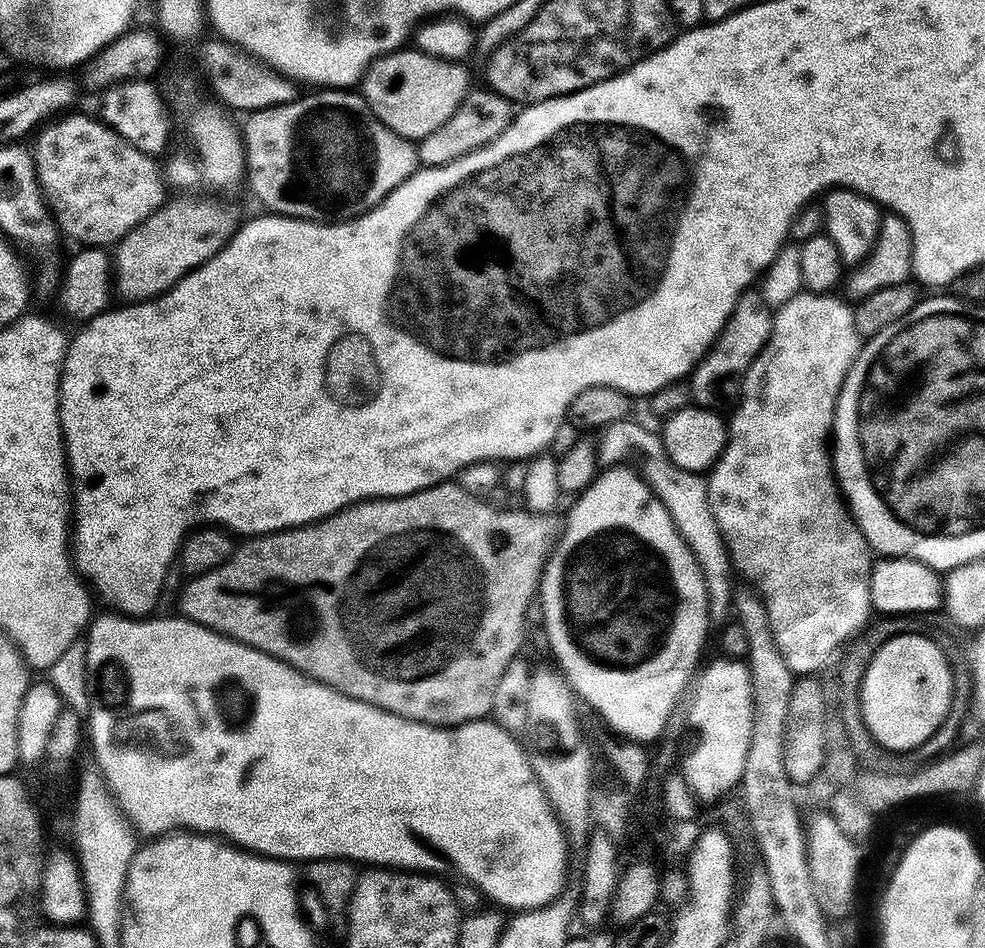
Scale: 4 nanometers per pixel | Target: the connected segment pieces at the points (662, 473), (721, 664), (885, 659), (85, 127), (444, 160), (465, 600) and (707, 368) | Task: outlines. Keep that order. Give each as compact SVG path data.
M635 418L622 422L614 422L609 428L599 433L600 440L595 441L596 459L604 466L638 466L644 481L652 488L652 492L666 506L670 518L674 518L674 526L678 534L690 546L698 566L702 570L702 578L706 582L708 595L708 614L713 621L724 622L729 619L732 607L733 589L728 588L728 568L733 567L732 557L728 555L728 546L724 543L724 535L720 533L718 522L714 518L714 510L708 497L708 482L701 473L682 470L668 460L664 449L664 441L656 436L644 424Z
M719 658L704 673L699 673L698 679L695 681L696 693L692 696L692 705L688 708L688 720L692 723L692 728L696 731L696 741L692 744L692 749L685 754L684 757L679 757L678 760L678 772L679 775L684 777L684 781L690 786L693 796L696 797L697 801L704 802L704 800L714 800L713 802L720 802L725 799L729 794L728 791L735 789L740 783L742 778L742 770L746 766L746 750L750 750L750 726L752 725L752 687L750 686L750 670L748 669L747 663L744 660L729 660L727 658Z
M909 634L898 635L888 640L873 656L873 660L869 664L869 668L864 674L864 678L860 686L860 713L864 718L864 724L868 727L868 732L881 744L884 748L889 748L892 752L908 752L911 753L920 744L926 742L928 738L938 731L943 720L947 718L948 712L951 710L951 696L952 696L952 674L951 666L948 664L947 658L944 656L944 648L941 645L936 645L934 641L927 640L924 634Z
M64 114L45 123L31 141L33 144L30 144L30 151L32 161L36 163L36 180L40 184L40 192L52 211L52 219L57 228L67 239L69 236L70 239L77 240L77 245L80 246L115 246L123 236L130 234L130 230L134 230L134 226L146 222L150 214L164 207L164 169L157 157L149 156L127 144L103 119L91 120L88 116L68 115L72 114Z
M481 86L480 89L469 91L466 98L462 98L462 106L438 126L438 130L426 134L416 144L416 158L423 167L446 166L474 150L484 148L490 142L494 142L502 133L512 125L514 105L511 100L498 93Z
M456 482L436 484L432 488L423 488L405 496L361 500L360 503L343 508L341 512L335 512L333 516L318 520L315 524L245 539L244 545L241 548L239 545L232 557L222 562L222 566L201 576L193 576L187 581L188 585L180 592L179 615L204 628L211 628L213 632L219 632L230 640L239 640L242 644L270 654L283 664L297 668L302 675L349 696L351 700L372 704L394 716L401 716L404 720L433 726L455 726L468 724L471 720L483 720L492 711L494 690L498 687L498 678L502 678L502 670L506 670L512 659L521 655L528 603L531 600L533 603L537 595L544 564L548 561L548 554L562 527L561 521L555 520L556 516L552 514L536 515L527 510L510 511L495 508L487 499L467 492Z
M749 290L740 297L715 343L693 368L690 374L690 387L691 395L697 405L711 407L715 396L730 395L732 388L724 383L734 376L743 377L756 355L764 347L764 343L768 341L769 334L772 333L773 313L765 303L763 295L756 293L755 296L754 293L755 291Z

